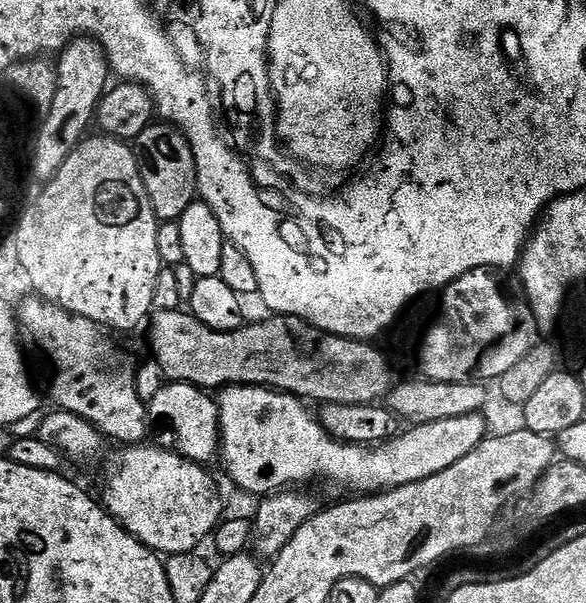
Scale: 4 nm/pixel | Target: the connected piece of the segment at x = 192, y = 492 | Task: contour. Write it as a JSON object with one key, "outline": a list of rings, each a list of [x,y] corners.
{"outline":[[[127,444],[111,458],[111,467],[103,478],[102,505],[112,518],[132,534],[138,542],[144,542],[149,549],[160,556],[198,551],[203,541],[210,539],[220,522],[224,521],[223,498],[219,486],[206,465],[191,462],[171,450],[164,450],[158,444]]]}

